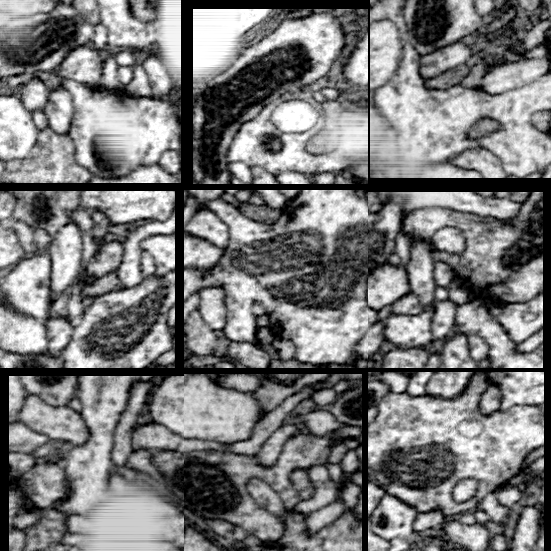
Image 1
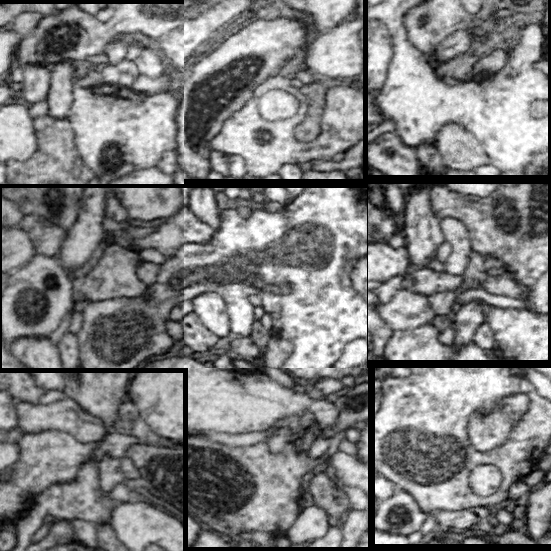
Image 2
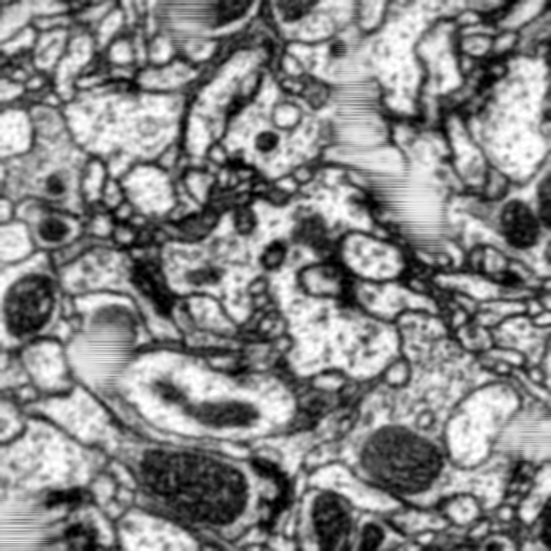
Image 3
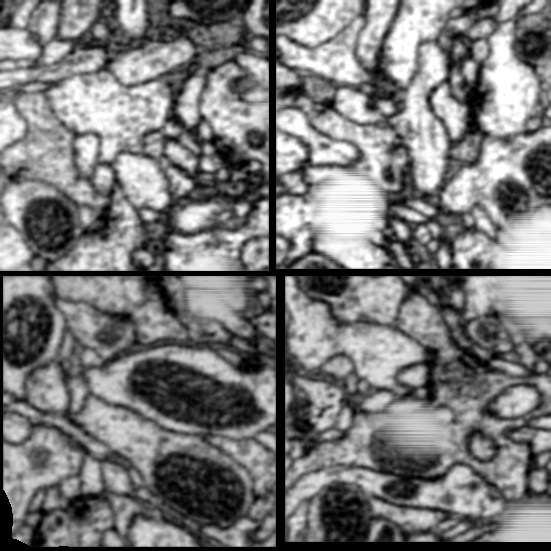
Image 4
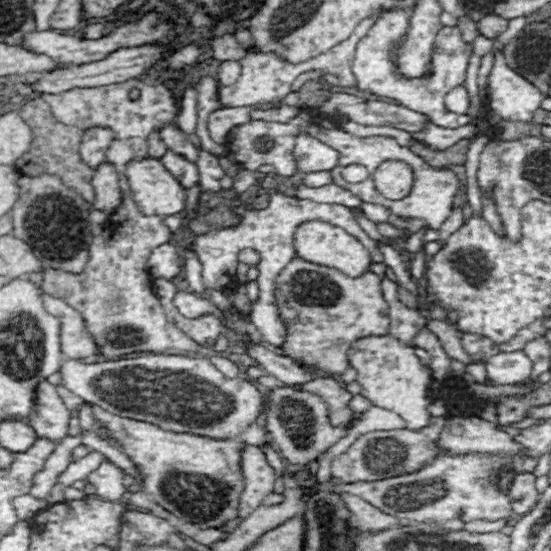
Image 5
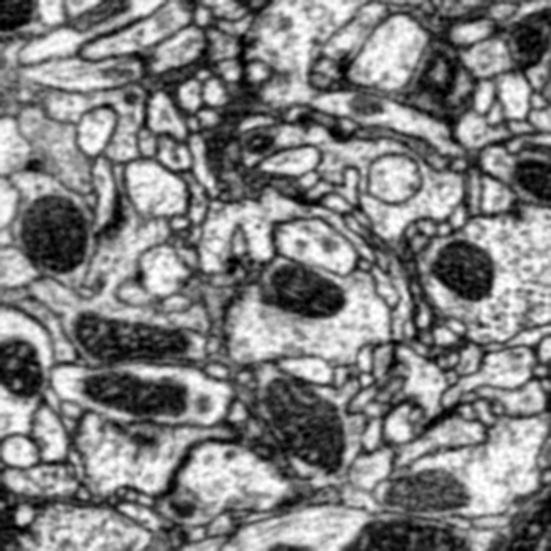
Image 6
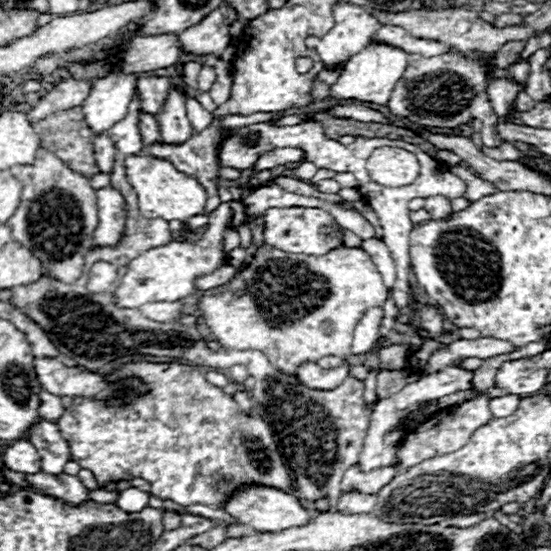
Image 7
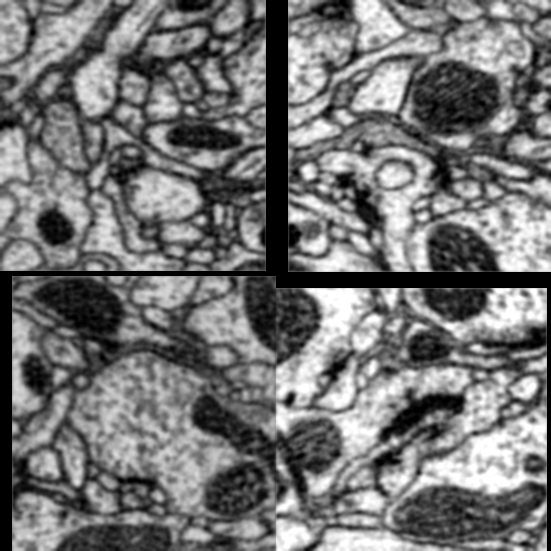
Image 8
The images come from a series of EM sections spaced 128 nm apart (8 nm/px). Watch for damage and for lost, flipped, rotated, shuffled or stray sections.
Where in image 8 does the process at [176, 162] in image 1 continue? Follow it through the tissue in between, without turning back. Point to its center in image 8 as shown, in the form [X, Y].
[133, 119]

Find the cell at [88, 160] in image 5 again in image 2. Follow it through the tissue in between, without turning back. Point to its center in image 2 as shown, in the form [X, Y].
[83, 239]

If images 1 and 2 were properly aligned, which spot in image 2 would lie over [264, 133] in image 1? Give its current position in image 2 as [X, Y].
[251, 120]

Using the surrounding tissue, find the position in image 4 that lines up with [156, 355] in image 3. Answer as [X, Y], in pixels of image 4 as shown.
[160, 351]

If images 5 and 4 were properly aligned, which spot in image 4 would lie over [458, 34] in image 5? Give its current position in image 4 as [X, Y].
[458, 27]

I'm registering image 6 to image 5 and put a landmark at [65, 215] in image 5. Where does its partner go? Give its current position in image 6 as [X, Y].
[62, 219]

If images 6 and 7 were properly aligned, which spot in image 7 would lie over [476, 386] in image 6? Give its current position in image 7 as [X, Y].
[483, 389]

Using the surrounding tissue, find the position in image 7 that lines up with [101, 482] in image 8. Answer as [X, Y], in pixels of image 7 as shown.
[85, 479]

